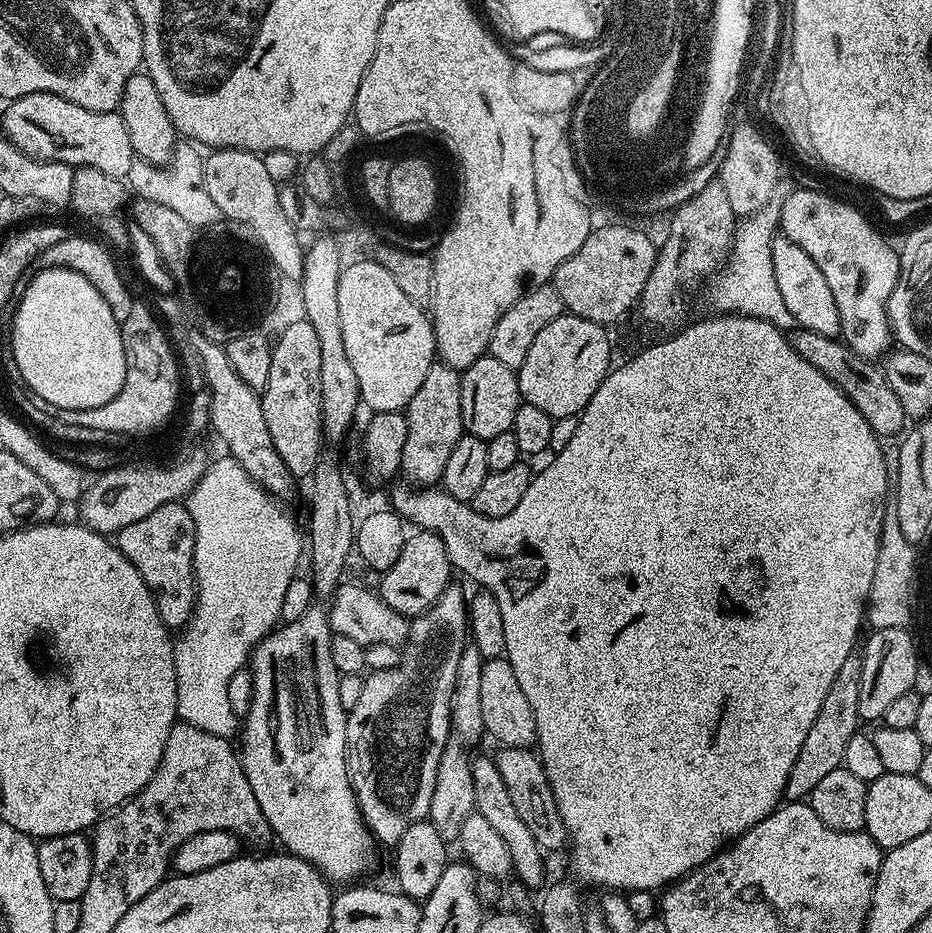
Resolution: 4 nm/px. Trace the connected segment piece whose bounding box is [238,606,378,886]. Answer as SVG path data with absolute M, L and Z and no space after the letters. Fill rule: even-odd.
M313 606L289 624L281 623L279 627L268 633L257 642L256 649L252 651L250 657L250 669L252 668L252 697L248 700L248 717L242 720L242 736L244 741L238 744L238 755L240 763L244 766L244 773L250 782L250 790L254 790L254 798L258 798L258 806L262 806L262 814L266 822L272 828L272 835L277 841L284 843L285 853L302 858L306 862L313 864L324 879L329 882L337 880L340 886L349 882L356 882L359 876L364 876L372 868L372 863L376 860L377 843L373 840L371 833L364 824L364 819L360 813L360 807L356 801L354 790L350 786L348 777L348 751L346 750L346 722L348 713L344 711L342 701L338 699L338 682L340 681L340 671L334 666L334 658L330 658L330 642L333 638L332 627L328 625L328 618L323 607Z

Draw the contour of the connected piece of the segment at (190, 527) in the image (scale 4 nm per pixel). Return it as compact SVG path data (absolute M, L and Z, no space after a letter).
M180 502L158 507L152 514L147 515L146 518L141 518L138 522L131 522L130 525L114 536L114 543L120 549L120 553L132 563L134 570L138 570L138 574L142 574L142 582L146 582L146 586L156 603L158 614L169 630L183 629L196 608L195 541L194 518L190 518L187 507Z

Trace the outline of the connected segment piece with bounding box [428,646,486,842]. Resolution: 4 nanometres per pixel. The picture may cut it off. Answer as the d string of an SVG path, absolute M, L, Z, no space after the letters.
M466 646L458 658L458 678L454 678L454 690L452 691L452 709L448 719L448 741L442 750L442 758L438 762L438 778L434 778L434 798L430 798L430 810L428 819L432 821L434 830L442 834L442 838L449 842L459 841L462 822L466 822L468 815L476 811L474 800L474 777L471 774L473 757L468 756L468 751L479 742L485 739L486 733L482 722L482 666L485 659L478 654L478 650Z

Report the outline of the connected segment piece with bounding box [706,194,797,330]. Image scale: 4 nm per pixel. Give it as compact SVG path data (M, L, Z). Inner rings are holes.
M775 194L760 210L737 223L736 236L732 239L732 255L706 288L708 300L716 307L713 309L717 313L762 318L781 330L797 327L794 314L790 314L778 290L778 282L774 282L772 238L777 235L780 226L783 201L783 195Z

